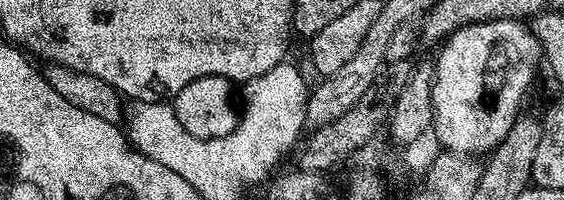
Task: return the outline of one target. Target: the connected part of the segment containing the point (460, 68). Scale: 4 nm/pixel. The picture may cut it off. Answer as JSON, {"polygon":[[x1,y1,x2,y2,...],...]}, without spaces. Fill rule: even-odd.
{"polygon":[[493,19,466,25,456,29,442,42,438,50,439,58,434,58,435,82,433,83,433,134,440,141,444,150,468,155,490,154,498,147,501,139,509,135,515,118,520,116,519,104,527,93,527,87,535,75,535,68,541,65,539,40,522,20]]}

